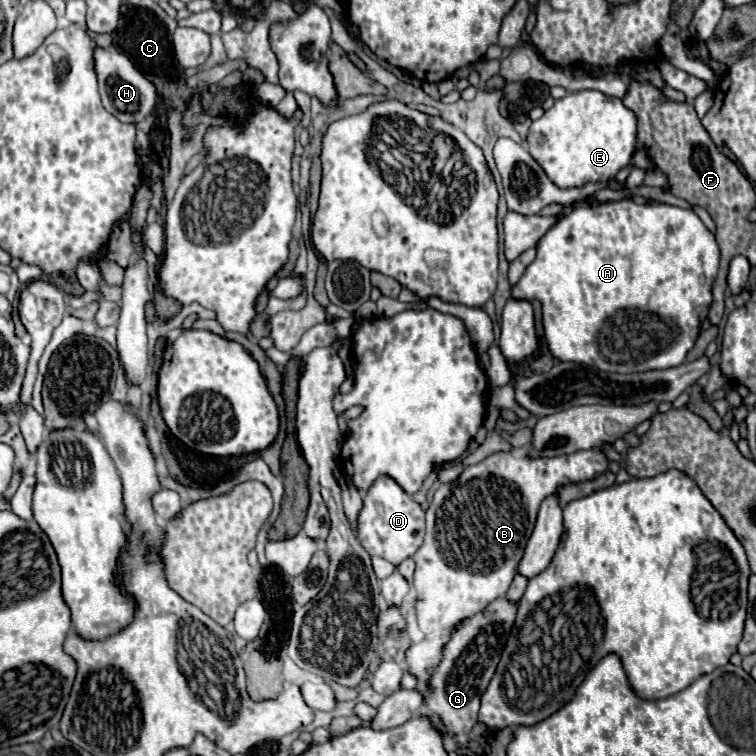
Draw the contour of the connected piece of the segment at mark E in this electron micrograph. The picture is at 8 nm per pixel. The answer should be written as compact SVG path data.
M586 89L554 101L554 105L544 111L540 119L532 121L526 141L528 153L560 189L612 181L634 155L636 115L624 107L622 99Z

